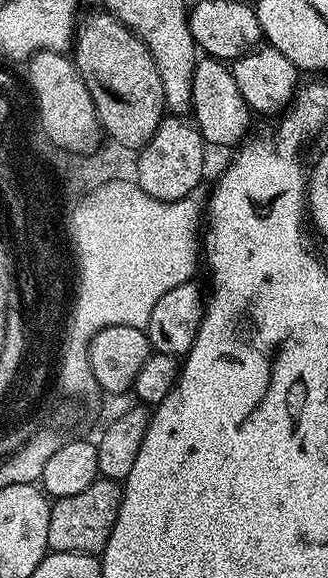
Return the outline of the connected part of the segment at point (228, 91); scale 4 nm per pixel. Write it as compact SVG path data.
M204 56L197 61L192 81L190 110L192 114L196 113L194 125L209 147L239 147L253 129L253 127L251 128L252 118L254 119L253 111L248 109L246 100L242 100L242 96L238 92L238 84L234 84L231 69L223 61L214 58Z

